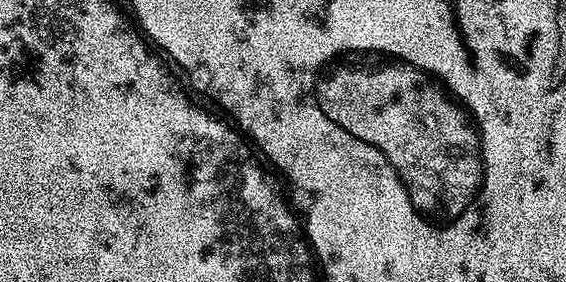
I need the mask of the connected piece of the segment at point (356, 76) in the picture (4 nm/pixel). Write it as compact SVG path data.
M347 52L322 69L316 81L316 95L323 106L338 104L338 109L332 112L334 119L343 126L358 124L357 135L379 148L398 171L412 206L420 214L422 236L454 228L454 224L482 200L486 180L490 180L490 176L486 176L486 136L482 136L482 120L474 116L474 108L470 108L438 72L417 68L377 52Z

